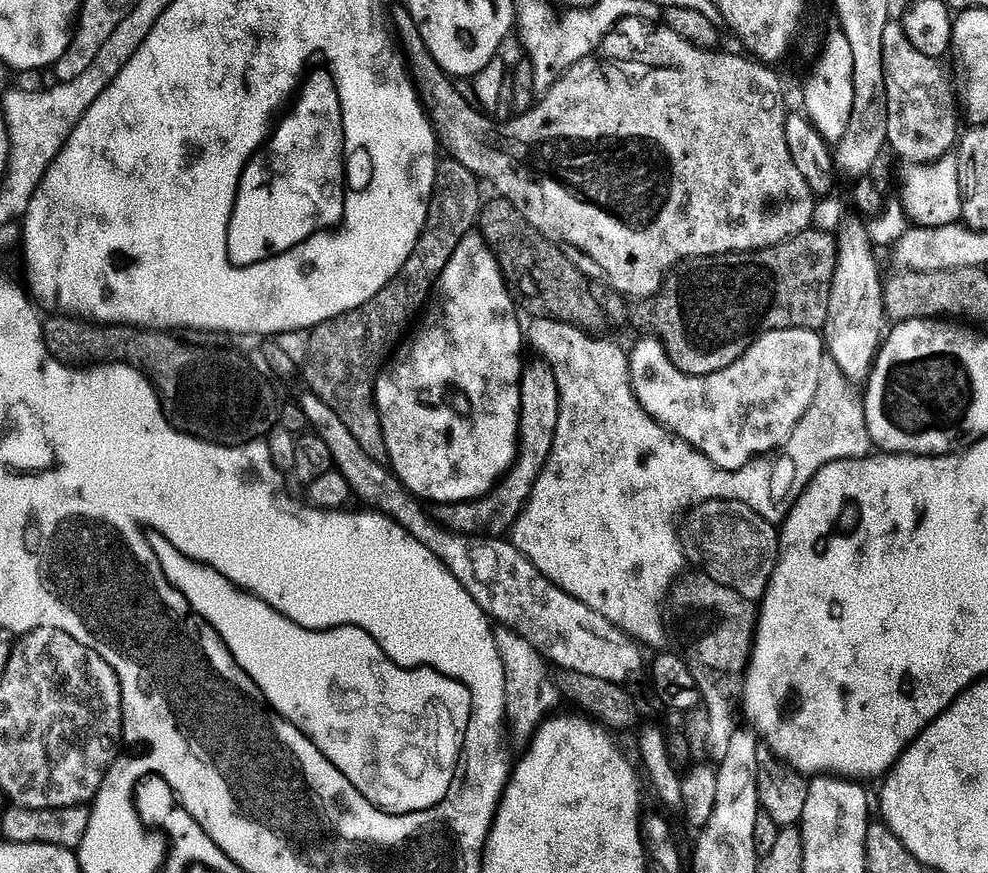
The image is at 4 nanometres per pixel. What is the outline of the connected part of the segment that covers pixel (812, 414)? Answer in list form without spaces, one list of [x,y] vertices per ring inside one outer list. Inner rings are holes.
[[[833,362],[821,370],[818,394],[814,394],[810,410],[806,410],[790,434],[788,443],[783,445],[788,451],[788,464],[784,464],[784,472],[794,476],[798,482],[815,476],[823,464],[832,460],[862,460],[873,451],[861,393],[855,392],[844,376],[845,369]]]

